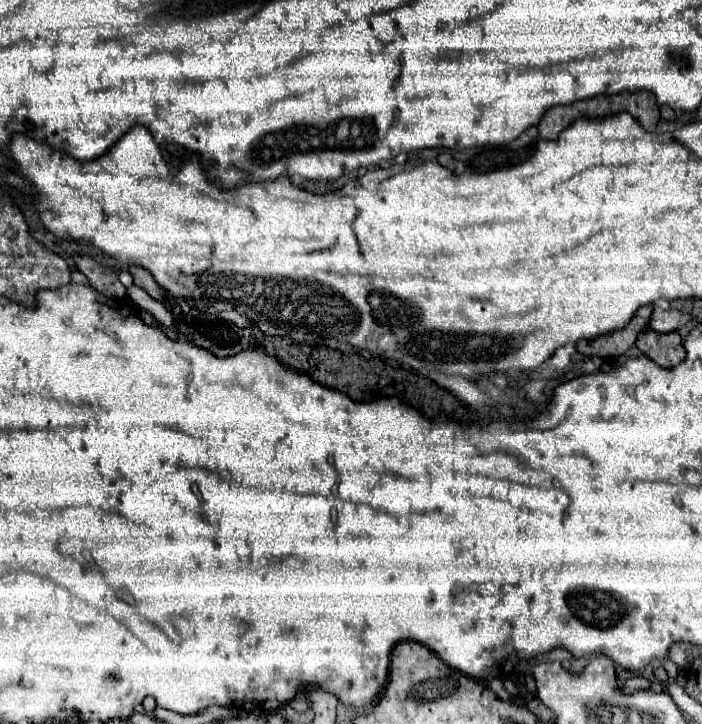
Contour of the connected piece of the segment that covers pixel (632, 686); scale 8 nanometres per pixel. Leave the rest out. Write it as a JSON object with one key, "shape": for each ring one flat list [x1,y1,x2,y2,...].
{"shape":[[632,677,632,679,626,679,622,691,632,693,632,691,638,691,638,689,650,689,650,681,644,679,644,677]]}

